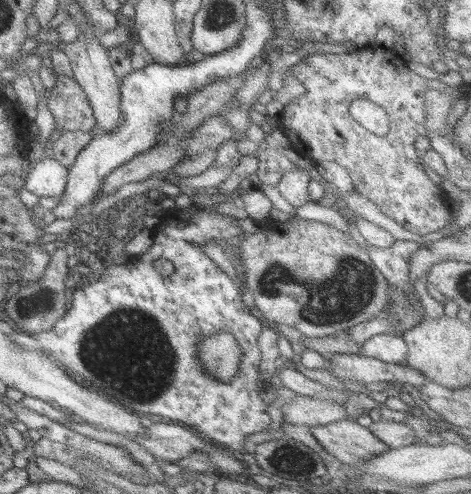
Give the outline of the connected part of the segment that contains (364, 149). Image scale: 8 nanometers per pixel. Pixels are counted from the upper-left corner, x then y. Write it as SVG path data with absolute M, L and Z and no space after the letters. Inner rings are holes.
M374 45L358 48L350 53L345 51L338 54L319 52L307 55L291 67L294 76L305 91L284 104L275 119L277 128L289 141L289 148L301 156L303 163L312 165L334 162L338 164L347 171L355 192L365 197L381 213L405 230L423 236L446 227L451 216L448 206L449 198L423 172L414 142L416 138L426 136L424 94L428 90L450 92L454 90L454 87L444 84L438 78L425 79L407 69L406 63L391 49ZM356 98L373 102L386 112L388 131L383 136L375 136L369 131L360 129L349 116L349 103Z

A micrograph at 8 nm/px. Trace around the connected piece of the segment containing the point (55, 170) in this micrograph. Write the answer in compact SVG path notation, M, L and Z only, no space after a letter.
M45 156L30 167L23 188L38 199L59 197L65 189L67 171L68 168L65 168L60 162Z

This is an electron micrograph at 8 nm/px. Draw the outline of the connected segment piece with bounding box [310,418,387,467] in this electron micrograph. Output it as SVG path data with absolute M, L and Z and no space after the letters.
M346 418L311 426L310 431L327 454L347 466L358 466L362 460L377 456L387 448L369 429Z

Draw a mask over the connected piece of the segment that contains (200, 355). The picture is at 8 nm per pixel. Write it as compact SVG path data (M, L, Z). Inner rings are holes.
M213 332L197 344L196 359L213 380L231 380L237 374L240 356L235 340L225 332Z

